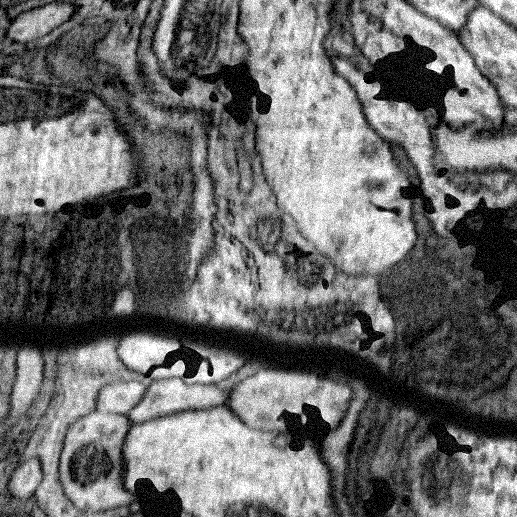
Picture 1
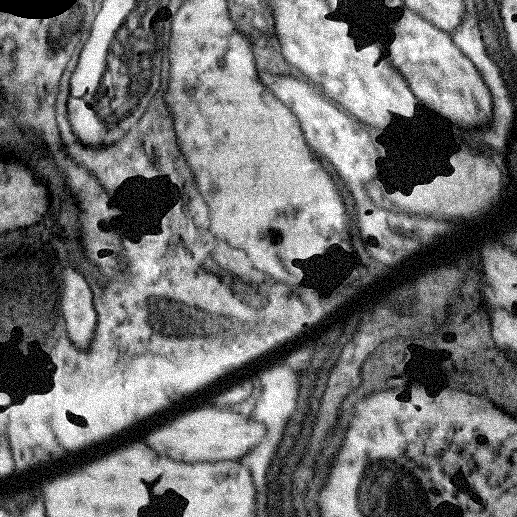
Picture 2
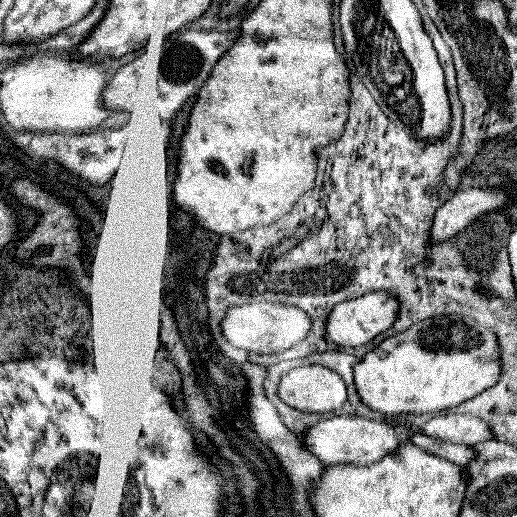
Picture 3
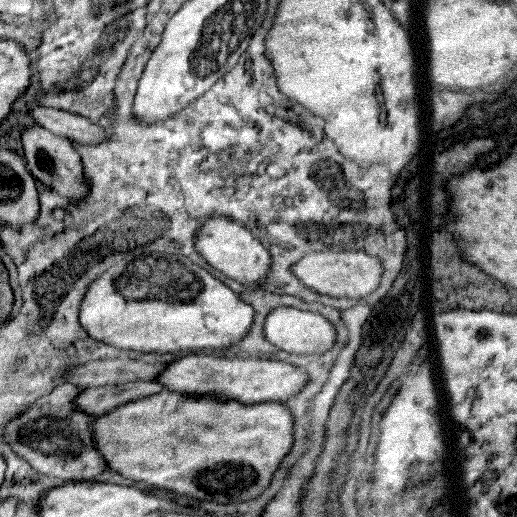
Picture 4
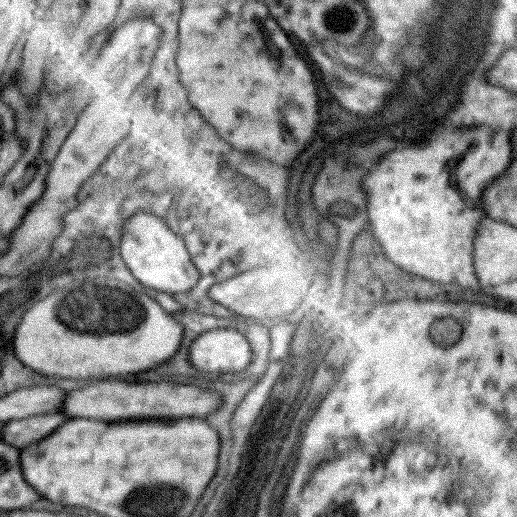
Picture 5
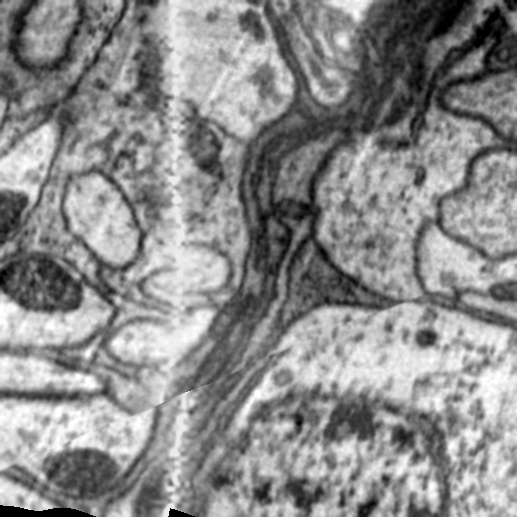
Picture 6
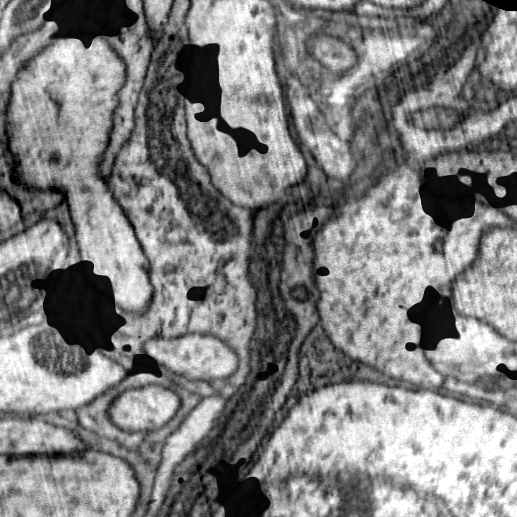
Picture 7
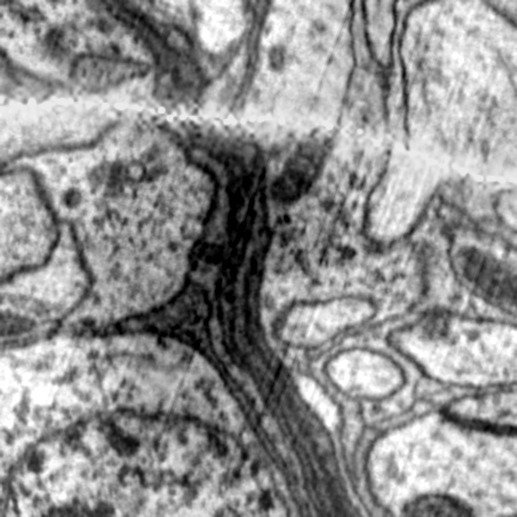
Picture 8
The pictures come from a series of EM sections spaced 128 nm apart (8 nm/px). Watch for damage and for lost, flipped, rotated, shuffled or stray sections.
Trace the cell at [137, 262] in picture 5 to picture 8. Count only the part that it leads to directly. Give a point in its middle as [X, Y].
[474, 88]

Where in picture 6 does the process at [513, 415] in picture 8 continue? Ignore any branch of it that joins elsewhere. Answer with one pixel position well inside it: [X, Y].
[5, 373]

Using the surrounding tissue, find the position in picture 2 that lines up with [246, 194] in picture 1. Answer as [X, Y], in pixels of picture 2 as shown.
[199, 220]

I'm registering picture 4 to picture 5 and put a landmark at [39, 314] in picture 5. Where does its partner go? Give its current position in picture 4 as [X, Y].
[90, 282]

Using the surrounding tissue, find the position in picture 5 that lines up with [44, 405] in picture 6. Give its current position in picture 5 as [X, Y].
[112, 428]

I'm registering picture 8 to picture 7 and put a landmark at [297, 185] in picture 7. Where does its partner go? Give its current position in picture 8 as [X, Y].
[204, 141]

